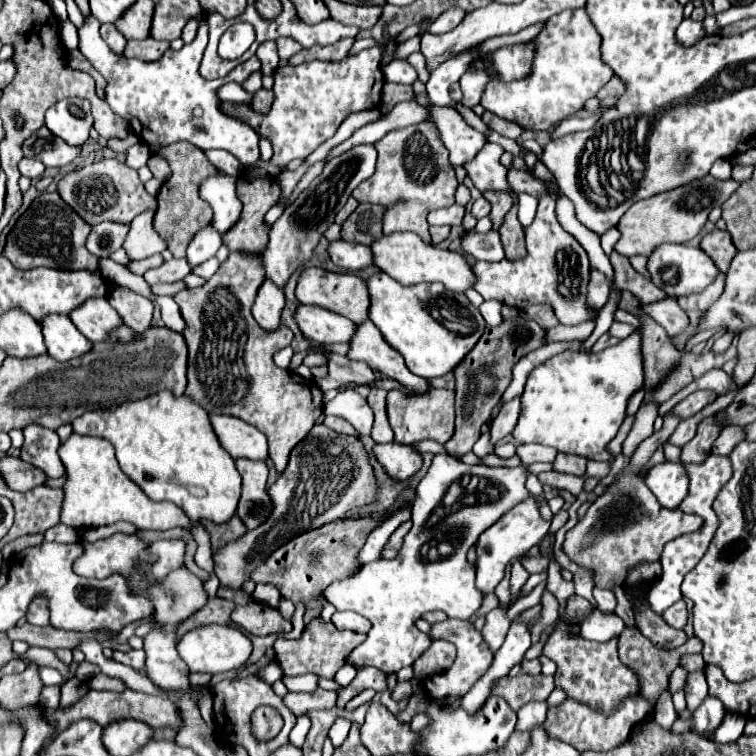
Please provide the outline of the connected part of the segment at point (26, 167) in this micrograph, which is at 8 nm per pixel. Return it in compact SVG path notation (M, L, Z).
M22 158L20 164L18 164L18 168L20 168L22 176L28 176L34 182L40 180L42 174L44 174L44 170L46 170L46 166L40 160L32 160L32 158Z

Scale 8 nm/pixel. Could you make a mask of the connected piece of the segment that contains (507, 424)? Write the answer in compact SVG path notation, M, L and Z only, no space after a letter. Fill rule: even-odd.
M514 398L512 402L508 402L500 414L496 416L494 424L490 426L490 432L492 432L492 438L490 438L490 446L494 448L498 440L502 440L506 434L510 434L516 426L516 420L518 420L518 414L520 414L520 398Z

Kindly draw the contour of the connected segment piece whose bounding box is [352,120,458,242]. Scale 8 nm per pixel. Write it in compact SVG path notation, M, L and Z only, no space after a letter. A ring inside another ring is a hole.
M424 120L416 126L392 130L378 142L374 142L374 148L378 150L376 172L368 180L364 180L352 192L352 196L358 202L388 206L388 212L382 220L384 234L410 230L416 232L424 242L430 242L426 216L436 208L452 206L458 186L454 168L448 162L448 150L444 148L440 134L436 132L436 124ZM398 198L402 198L404 202L398 202Z

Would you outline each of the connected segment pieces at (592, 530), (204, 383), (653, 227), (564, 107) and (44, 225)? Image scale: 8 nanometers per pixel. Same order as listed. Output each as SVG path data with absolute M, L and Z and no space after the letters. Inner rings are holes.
M668 416L660 432L646 438L630 458L630 464L616 476L616 480L592 502L586 516L566 532L566 540L562 550L566 556L588 570L592 574L596 588L612 590L616 586L626 584L626 576L632 568L648 562L658 562L664 544L680 534L694 532L702 526L700 516L684 514L680 510L668 510L658 504L648 486L642 480L642 472L648 466L650 456L656 452L660 444L668 440L668 436L676 430L678 418Z
M230 254L218 268L218 272L200 288L188 288L174 296L176 304L180 306L182 318L186 320L184 338L190 350L188 356L188 386L186 396L190 396L196 404L200 404L208 414L224 414L224 416L236 416L252 426L256 426L260 432L268 436L270 444L270 458L274 460L274 466L278 472L282 472L288 464L288 456L292 448L308 436L312 426L316 424L318 416L322 414L322 392L318 390L318 384L314 380L304 380L298 374L290 370L282 370L274 364L272 354L286 348L292 340L292 330L286 326L280 326L276 332L264 332L252 318L250 308L254 304L256 292L260 284L264 282L264 268L260 268L262 258L256 256L244 256L244 254ZM236 380L248 380L248 392L236 402Z
M706 176L704 180L696 180L696 184L662 192L632 204L616 226L620 230L620 240L614 244L614 250L626 258L632 256L648 258L660 244L680 244L692 240L708 220L708 212L714 206L722 206L722 202L728 200L738 186L740 184L736 180L720 182L714 180L712 176Z
M586 8L562 10L554 16L550 16L532 42L534 42L536 50L534 50L530 74L522 80L512 80L512 82L502 82L496 78L490 80L482 92L480 104L500 118L518 122L520 126L524 126L524 130L540 132L540 130L552 128L554 124L558 124L560 120L564 120L568 116L582 112L586 100L594 98L598 94L598 90L612 78L612 68L608 64L604 64L604 60L602 60L602 54L600 54L602 38L598 34L596 26L592 24L592 20L588 18Z
M42 192L32 206L18 218L16 226L8 234L4 256L14 264L14 268L30 270L38 266L64 268L64 270L96 270L98 260L92 256L84 242L90 232L90 226L64 202L58 192Z

